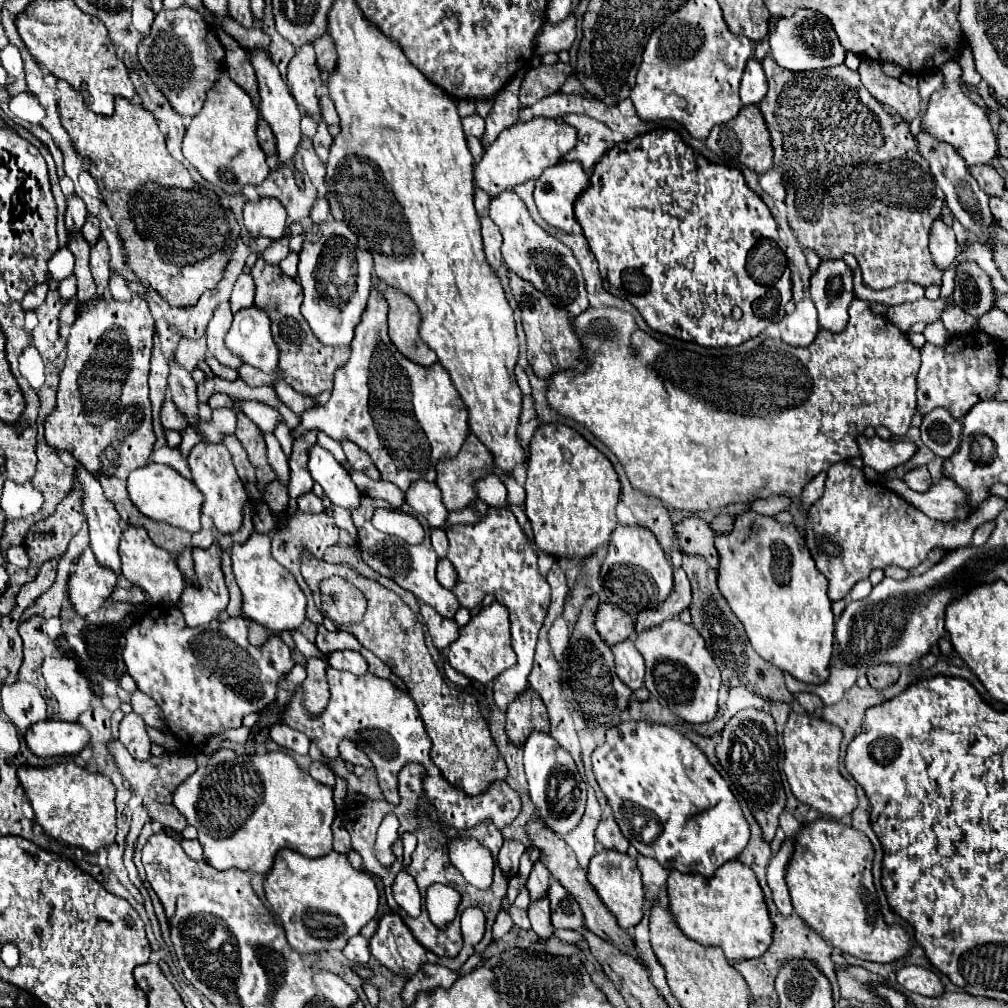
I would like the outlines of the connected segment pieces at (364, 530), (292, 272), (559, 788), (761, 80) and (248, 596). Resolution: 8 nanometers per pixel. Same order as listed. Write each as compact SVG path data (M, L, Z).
M360 496L360 504L356 506L356 512L352 512L352 520L354 526L358 530L358 552L360 558L378 574L392 578L398 586L402 586L404 590L408 590L410 594L414 594L418 598L418 602L432 606L440 616L444 618L454 618L456 610L460 608L456 596L452 596L452 590L446 590L444 586L438 584L436 580L436 564L438 564L438 556L432 548L430 542L430 530L426 534L426 540L420 546L410 546L404 540L384 534L380 530L376 530L372 526L372 512L376 508L376 500L372 500L370 496Z
M298 252L288 254L288 256L280 262L280 270L282 270L284 274L296 278L296 274L298 274Z
M532 732L524 746L524 770L528 778L530 798L540 812L540 818L552 828L556 834L566 836L570 834L582 820L586 810L586 782L578 772L572 756L552 740L550 734Z
M750 58L740 84L740 100L744 106L758 104L766 96L766 92L768 92L768 82L766 82L764 70L758 60Z
M254 530L244 544L240 542L232 544L230 556L232 556L232 568L234 568L236 582L242 590L242 614L244 616L276 632L294 630L304 622L306 596L296 584L296 578L292 576L292 572L288 572L288 568L284 568L280 562L274 560L270 552L268 534L260 534Z

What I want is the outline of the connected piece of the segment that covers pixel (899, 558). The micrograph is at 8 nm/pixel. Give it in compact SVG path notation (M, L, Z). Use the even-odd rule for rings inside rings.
M838 462L828 470L826 490L822 498L810 508L810 528L806 530L806 544L820 572L828 578L828 598L832 602L842 600L858 580L868 578L874 568L884 568L888 564L898 564L906 570L916 568L932 548L960 548L972 542L974 530L998 516L1004 510L1006 500L992 496L992 500L982 502L978 514L966 520L932 520L924 516L918 508L910 506L906 500L892 492L880 482L868 482L862 470Z

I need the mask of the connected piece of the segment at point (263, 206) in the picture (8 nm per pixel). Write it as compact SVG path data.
M262 198L260 202L244 204L244 226L252 238L282 238L286 230L286 210L274 198Z

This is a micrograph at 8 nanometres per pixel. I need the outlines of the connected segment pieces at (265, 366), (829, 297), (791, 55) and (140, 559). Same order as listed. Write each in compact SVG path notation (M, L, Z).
M250 306L234 314L226 334L226 348L234 356L240 356L244 364L252 364L266 374L278 368L280 350L272 340L270 320L262 308Z
M844 260L820 262L810 278L810 298L818 310L818 324L828 332L842 332L848 322L848 306L854 300L852 270Z
M806 8L796 10L792 18L774 20L772 30L768 34L768 42L772 48L770 54L776 60L776 64L780 64L786 70L794 70L794 72L838 66L844 62L844 56L846 56L846 50L838 42L838 36L834 34L830 22L818 12L806 10Z
M128 526L122 532L120 540L120 558L122 558L122 574L126 580L130 580L134 586L140 586L146 590L148 598L152 602L166 602L166 604L176 604L182 590L184 590L184 578L176 566L176 560L164 550L158 548L150 536L146 534L144 528Z

